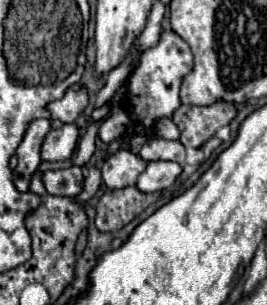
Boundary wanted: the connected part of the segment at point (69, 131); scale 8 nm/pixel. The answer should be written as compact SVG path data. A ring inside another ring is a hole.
M74 125L52 129L42 143L42 159L50 163L70 159L74 153L76 141L78 141L78 129Z

